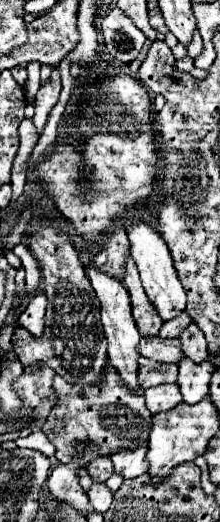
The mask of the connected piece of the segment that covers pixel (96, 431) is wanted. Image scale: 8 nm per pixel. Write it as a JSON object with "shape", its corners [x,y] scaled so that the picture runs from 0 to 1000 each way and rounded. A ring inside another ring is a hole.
{"shape":[[[509,699],[482,703],[482,715],[445,738],[300,734],[282,722],[245,718],[245,745],[264,753],[264,772],[236,780],[236,791],[191,814],[191,826],[245,849],[255,879],[273,887],[309,887],[327,879],[345,845],[418,849],[436,875],[509,872],[536,860],[627,856],[645,845],[673,841],[682,787],[655,776],[655,761],[582,749]]]}

